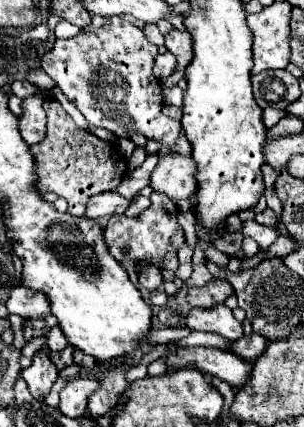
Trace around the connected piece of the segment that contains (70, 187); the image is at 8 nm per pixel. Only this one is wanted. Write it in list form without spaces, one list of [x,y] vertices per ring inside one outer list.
[[[46,99],[44,111],[48,115],[46,137],[30,147],[36,161],[36,191],[56,193],[68,201],[68,213],[80,217],[86,213],[86,203],[94,193],[116,189],[120,185],[128,171],[128,163],[112,143],[76,127],[76,123],[56,99]]]

